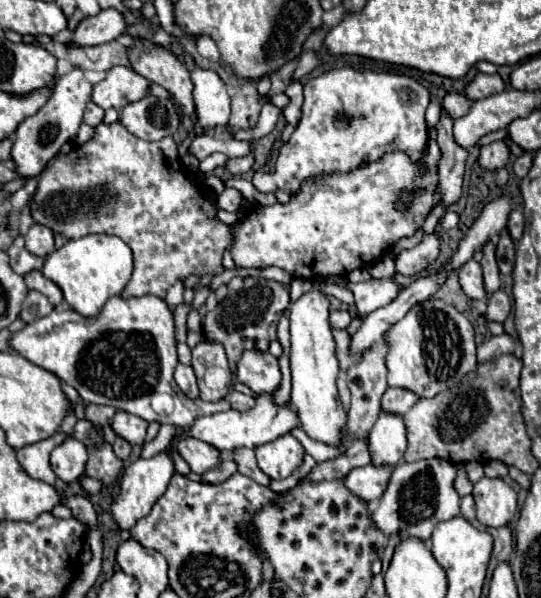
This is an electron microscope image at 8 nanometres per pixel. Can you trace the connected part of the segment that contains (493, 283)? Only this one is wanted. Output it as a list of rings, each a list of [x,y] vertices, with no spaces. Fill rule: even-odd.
[[[488,241],[482,247],[482,253],[484,253],[484,259],[480,261],[480,265],[482,265],[482,271],[484,271],[484,285],[486,285],[488,293],[494,293],[502,285],[500,271],[498,271],[498,265],[496,265],[496,245],[492,241]]]

